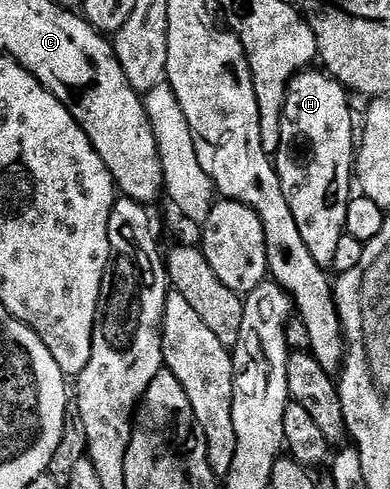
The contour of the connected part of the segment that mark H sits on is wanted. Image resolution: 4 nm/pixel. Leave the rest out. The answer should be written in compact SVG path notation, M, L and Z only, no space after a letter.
M305 71L298 74L296 78L288 85L286 91L286 103L282 111L282 139L278 143L278 151L274 154L274 164L276 174L280 176L282 183L282 195L286 195L286 203L290 203L290 212L294 214L294 219L298 222L298 232L302 234L302 243L306 243L310 255L314 258L314 263L318 263L325 271L332 269L334 263L334 254L338 247L338 239L345 237L344 228L346 227L346 211L348 202L354 196L354 141L352 145L352 109L348 106L349 90L345 89L339 81L328 76L327 72L312 73Z

